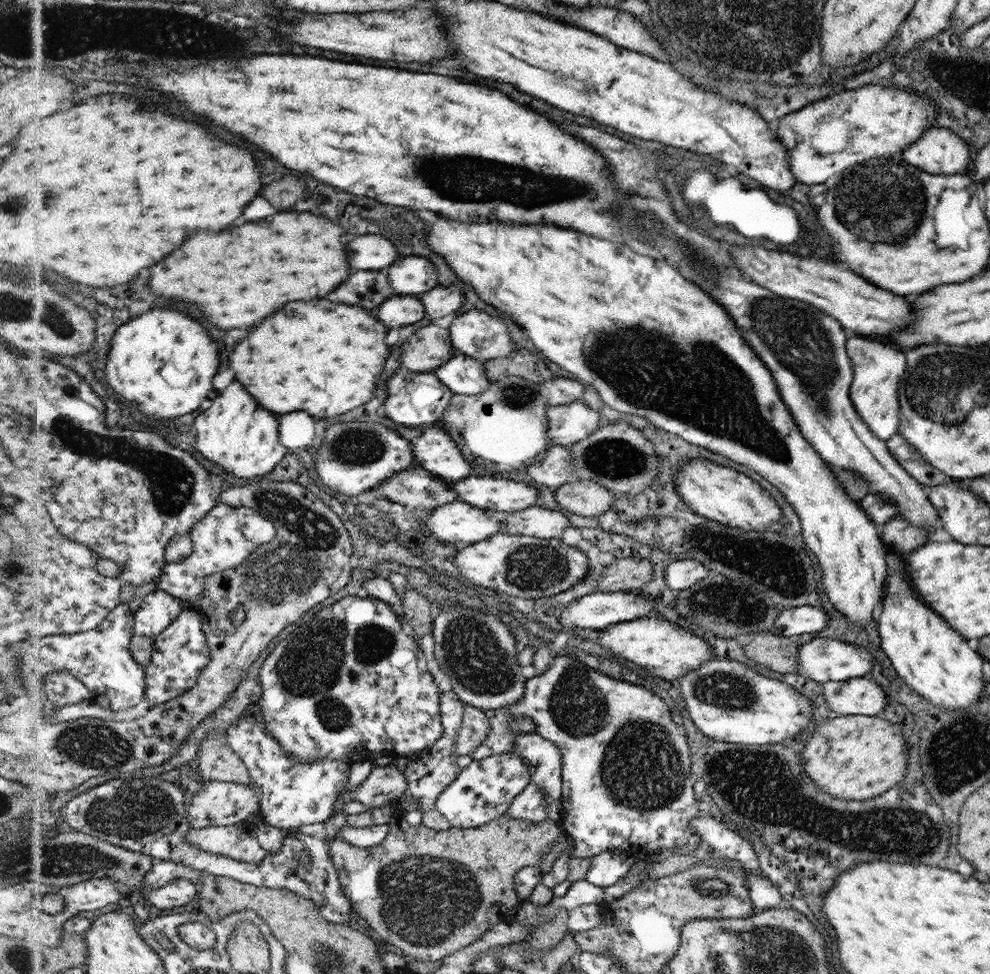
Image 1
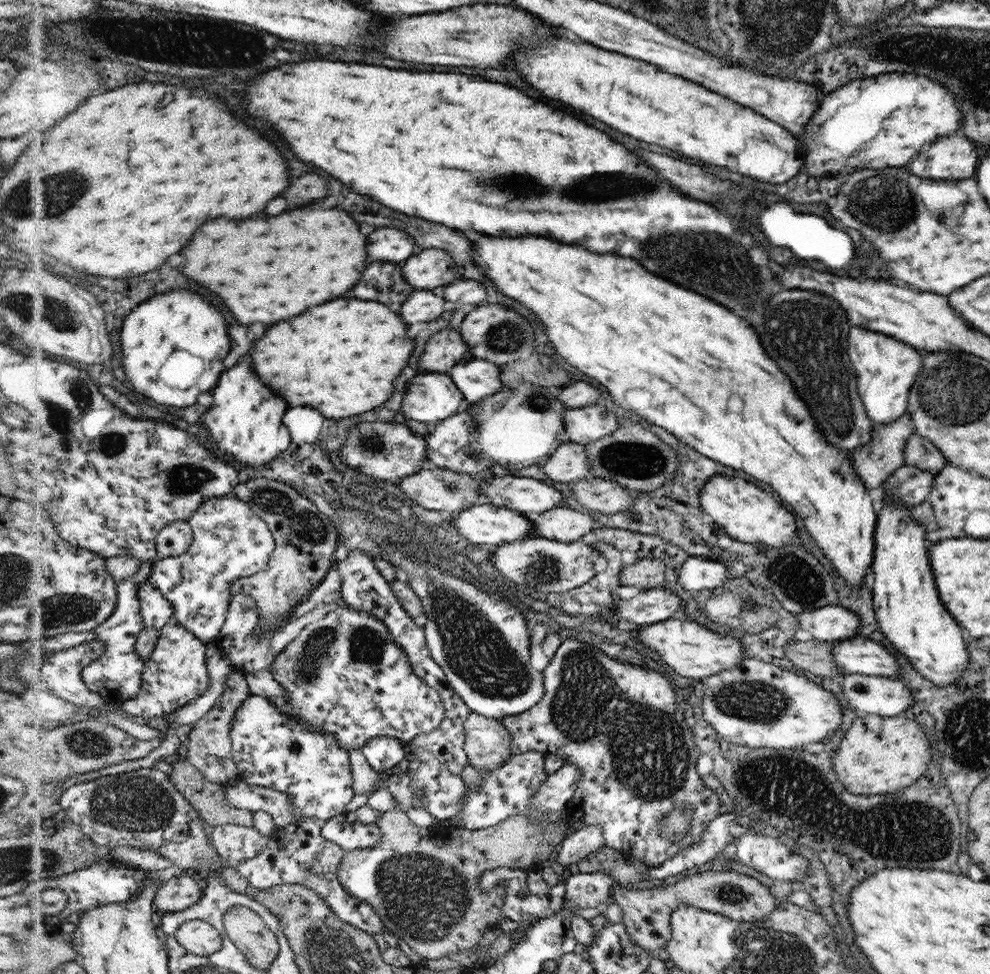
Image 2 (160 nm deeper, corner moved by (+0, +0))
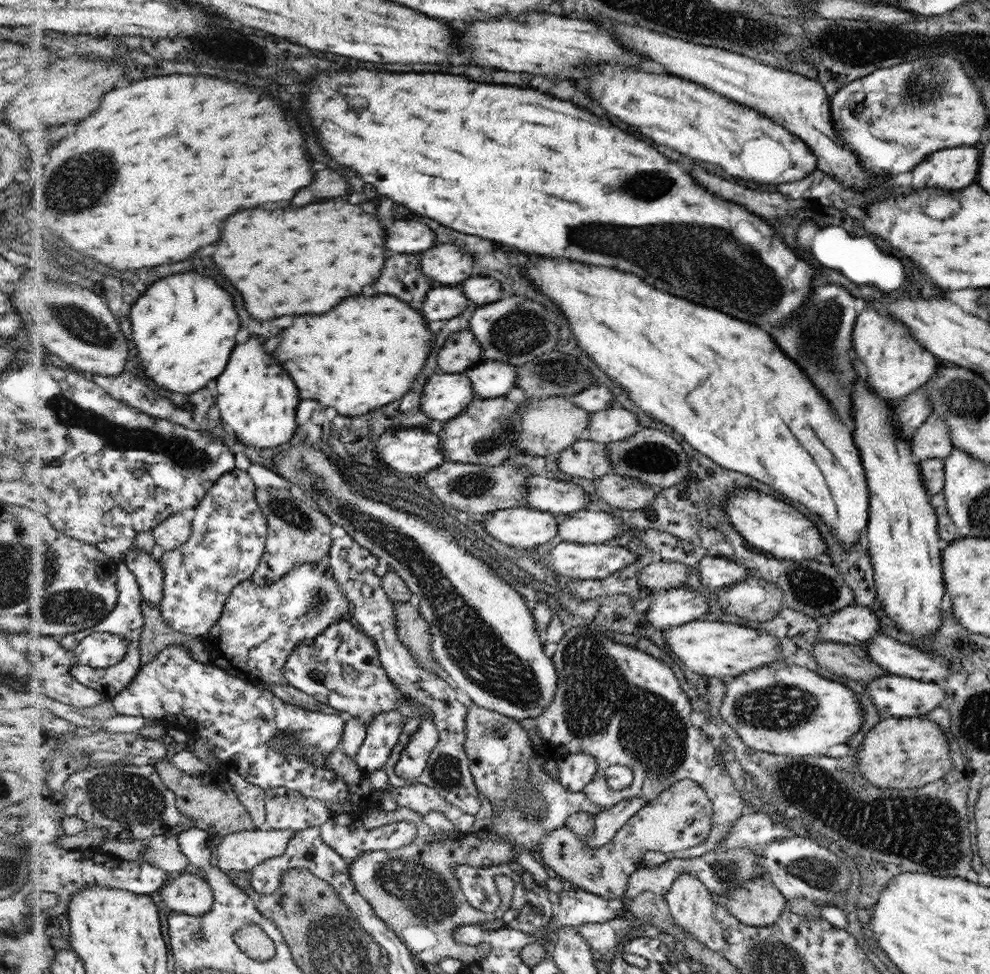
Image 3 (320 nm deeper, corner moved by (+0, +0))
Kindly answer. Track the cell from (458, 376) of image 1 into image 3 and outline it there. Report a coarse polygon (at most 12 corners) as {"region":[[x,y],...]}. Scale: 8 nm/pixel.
{"region":[[482,361],[466,371],[480,399],[517,386],[517,366]]}

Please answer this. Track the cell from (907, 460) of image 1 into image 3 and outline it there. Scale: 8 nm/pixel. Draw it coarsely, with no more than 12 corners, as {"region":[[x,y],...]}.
{"region":[[928,417],[912,435],[918,461],[944,460],[953,452],[949,428]]}

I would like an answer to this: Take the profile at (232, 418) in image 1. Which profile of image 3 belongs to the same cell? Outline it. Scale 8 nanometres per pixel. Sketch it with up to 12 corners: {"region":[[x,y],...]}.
{"region":[[264,342],[236,348],[219,417],[246,445],[296,430],[298,390]]}

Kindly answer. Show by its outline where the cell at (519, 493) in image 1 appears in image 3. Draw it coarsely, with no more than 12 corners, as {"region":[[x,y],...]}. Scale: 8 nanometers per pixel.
{"region":[[534,475],[526,481],[528,507],[554,516],[591,503],[579,485]]}

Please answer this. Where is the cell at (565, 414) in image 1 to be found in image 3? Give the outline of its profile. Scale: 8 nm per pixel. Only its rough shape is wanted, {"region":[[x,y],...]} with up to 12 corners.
{"region":[[612,406],[590,413],[586,438],[607,444],[640,428],[636,413]]}

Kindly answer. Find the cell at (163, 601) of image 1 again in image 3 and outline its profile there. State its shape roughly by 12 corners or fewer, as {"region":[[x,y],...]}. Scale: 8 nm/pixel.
{"region":[[132,549],[126,563],[144,600],[161,607],[167,572],[152,553]]}

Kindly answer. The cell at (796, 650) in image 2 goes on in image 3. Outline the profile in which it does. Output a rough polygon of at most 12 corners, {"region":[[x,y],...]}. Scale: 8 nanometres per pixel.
{"region":[[822,640],[812,654],[822,667],[868,682],[888,674],[863,644]]}

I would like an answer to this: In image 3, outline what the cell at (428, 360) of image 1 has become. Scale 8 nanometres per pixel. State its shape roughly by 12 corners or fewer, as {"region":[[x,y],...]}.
{"region":[[469,330],[453,332],[438,352],[446,373],[480,362],[480,343]]}

